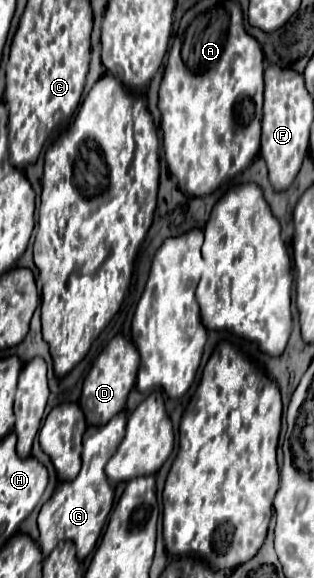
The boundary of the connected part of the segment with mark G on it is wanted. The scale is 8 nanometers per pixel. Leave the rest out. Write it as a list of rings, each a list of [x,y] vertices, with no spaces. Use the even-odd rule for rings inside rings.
[[[118,413],[110,419],[104,427],[88,427],[84,433],[84,449],[82,449],[82,469],[74,481],[60,483],[56,487],[56,493],[48,503],[44,503],[40,515],[38,515],[38,527],[40,527],[40,549],[46,555],[52,553],[52,549],[60,541],[74,541],[78,559],[84,561],[88,553],[96,547],[98,537],[102,535],[102,529],[106,525],[108,513],[113,509],[114,490],[108,483],[108,477],[104,475],[104,465],[112,457],[112,451],[120,445],[120,439],[124,437],[124,423],[126,413]]]

